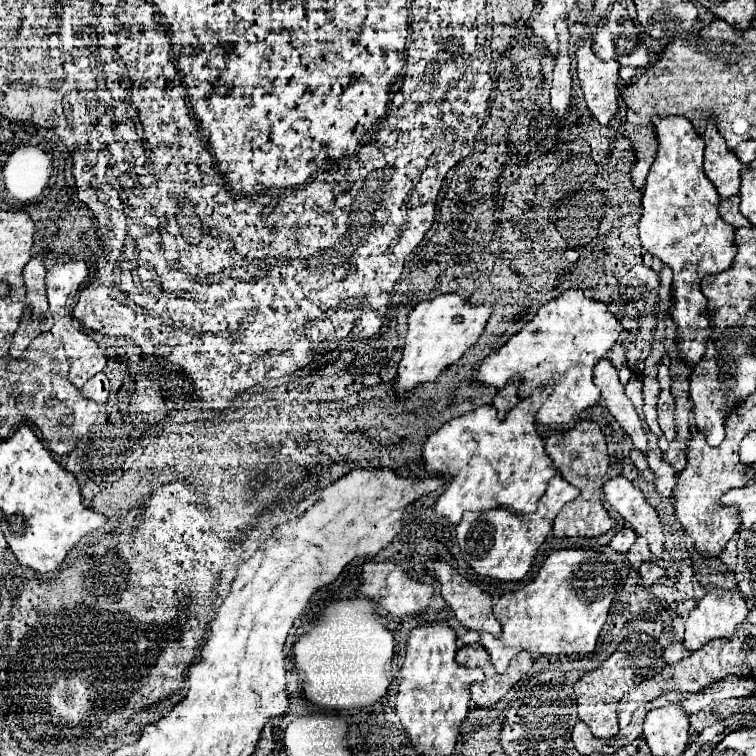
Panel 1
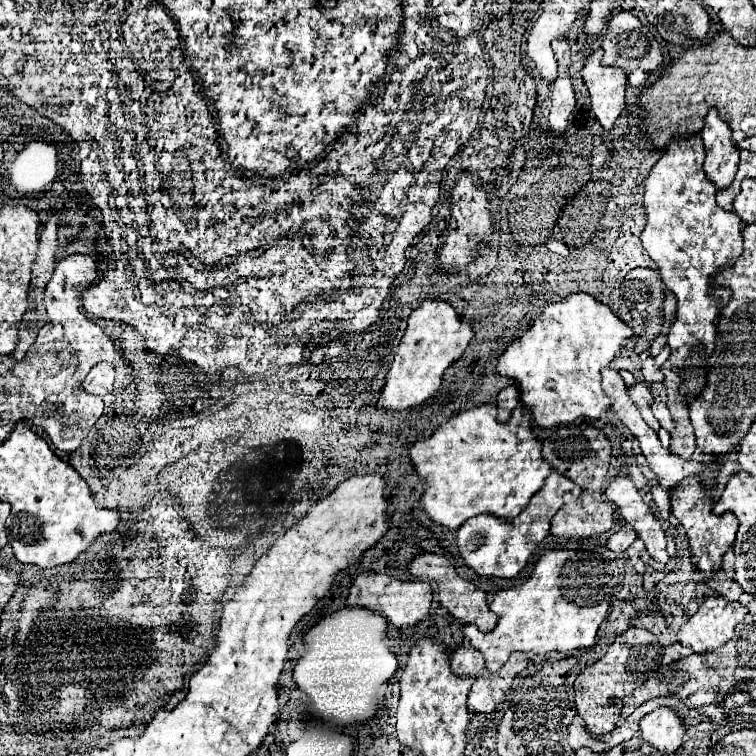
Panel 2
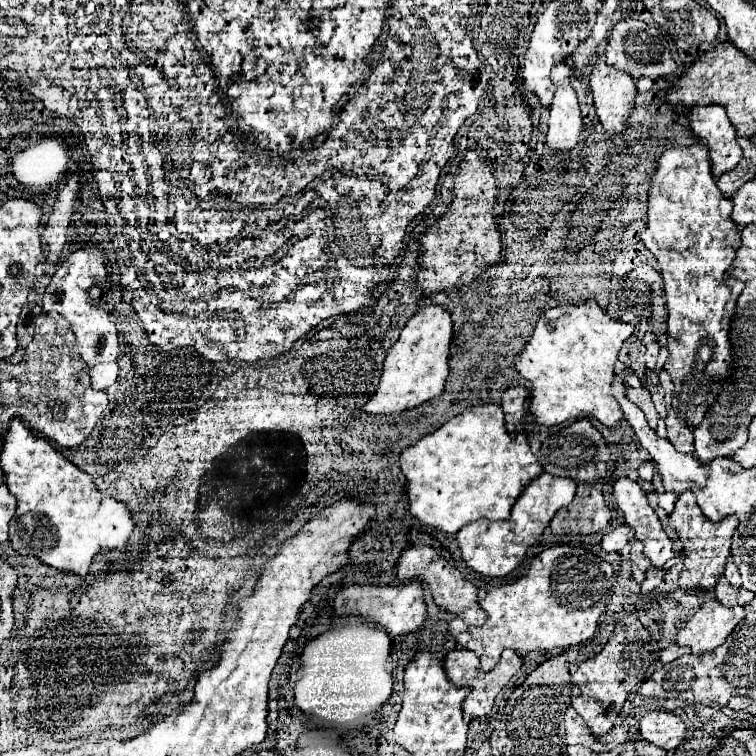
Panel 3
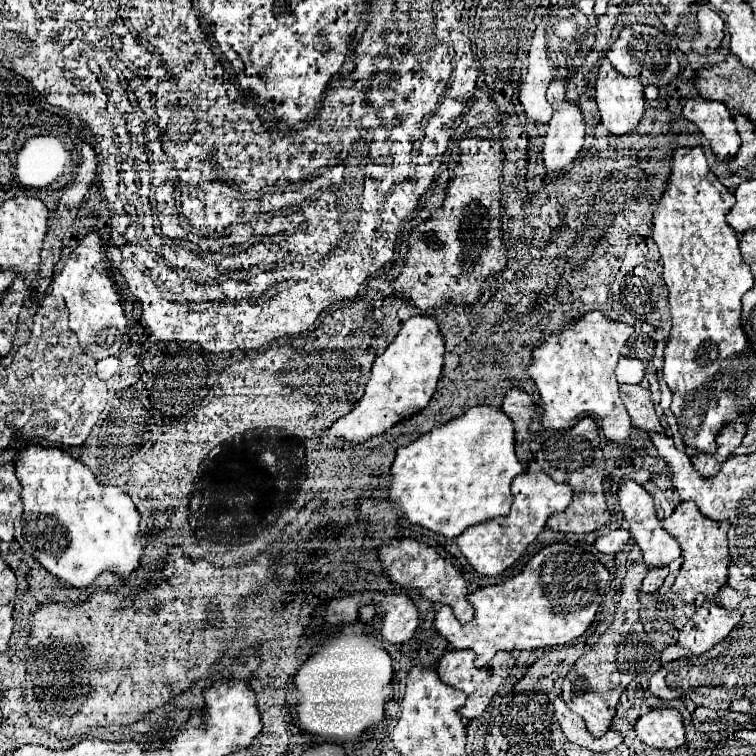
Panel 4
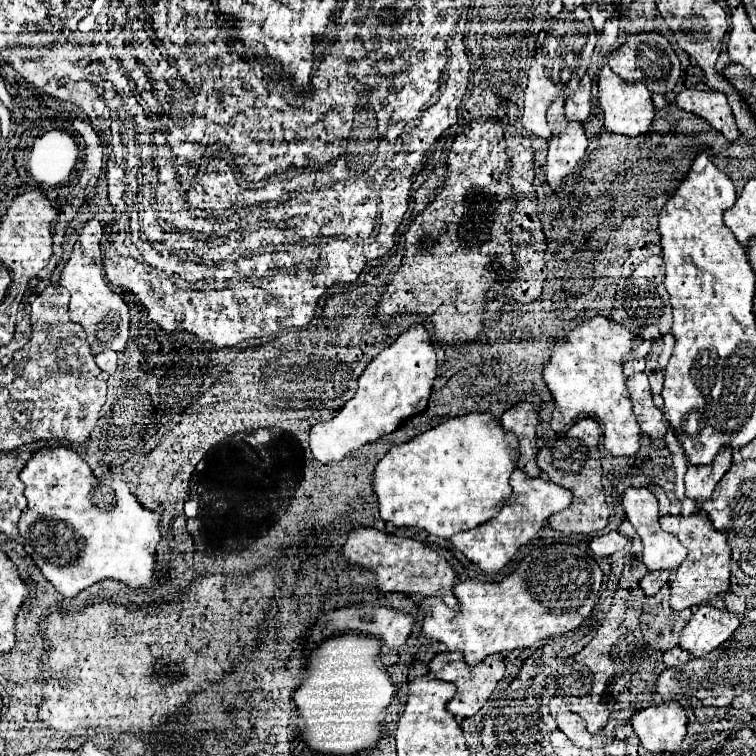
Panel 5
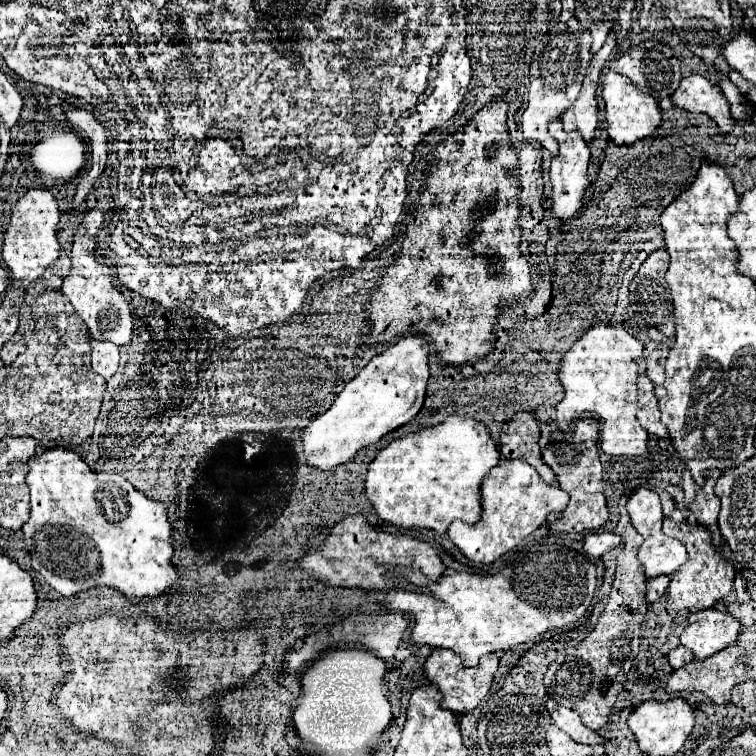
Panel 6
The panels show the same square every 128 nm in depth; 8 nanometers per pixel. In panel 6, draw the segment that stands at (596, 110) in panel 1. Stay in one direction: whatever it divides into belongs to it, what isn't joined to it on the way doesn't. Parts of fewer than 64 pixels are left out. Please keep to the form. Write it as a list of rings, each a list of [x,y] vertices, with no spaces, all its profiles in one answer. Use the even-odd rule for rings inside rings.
[[[608,72],[602,82],[602,98],[606,104],[606,122],[608,122],[608,134],[618,146],[630,146],[638,140],[642,140],[642,128],[650,128],[650,118],[660,118],[658,102],[648,96],[646,92],[640,92],[634,88],[634,84],[620,76],[618,72]]]

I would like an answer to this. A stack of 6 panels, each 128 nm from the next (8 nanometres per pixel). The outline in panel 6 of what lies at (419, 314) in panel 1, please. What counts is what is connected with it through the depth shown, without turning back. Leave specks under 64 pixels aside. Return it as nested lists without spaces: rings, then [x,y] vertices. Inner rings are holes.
[[[406,336],[374,356],[356,378],[346,382],[330,410],[316,416],[302,432],[308,464],[320,470],[344,464],[360,448],[378,442],[388,432],[410,422],[424,404],[428,378],[428,342],[420,336]]]

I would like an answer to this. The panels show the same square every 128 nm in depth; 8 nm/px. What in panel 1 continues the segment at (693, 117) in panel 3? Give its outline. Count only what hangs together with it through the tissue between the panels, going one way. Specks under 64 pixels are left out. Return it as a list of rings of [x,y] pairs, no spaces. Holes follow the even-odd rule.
[[[710,120],[704,132],[704,174],[716,186],[718,194],[726,200],[740,194],[740,172],[746,168],[734,152],[726,148],[724,138],[716,130],[716,122]]]

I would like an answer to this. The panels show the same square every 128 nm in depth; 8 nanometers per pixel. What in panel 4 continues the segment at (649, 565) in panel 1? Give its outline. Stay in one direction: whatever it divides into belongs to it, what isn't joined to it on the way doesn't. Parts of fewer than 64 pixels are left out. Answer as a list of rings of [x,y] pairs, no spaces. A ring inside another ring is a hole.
[[[650,568],[646,578],[644,578],[644,582],[642,582],[642,586],[640,586],[640,590],[650,592],[650,594],[656,592],[662,586],[666,576],[668,576],[668,568]]]

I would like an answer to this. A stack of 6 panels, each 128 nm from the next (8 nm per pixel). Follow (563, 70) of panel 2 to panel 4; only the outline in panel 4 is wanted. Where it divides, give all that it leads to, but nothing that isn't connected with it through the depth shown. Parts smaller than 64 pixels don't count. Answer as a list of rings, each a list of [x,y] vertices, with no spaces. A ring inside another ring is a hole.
[[[554,78],[546,91],[546,99],[552,108],[552,120],[548,122],[542,158],[544,158],[544,164],[546,164],[548,170],[562,170],[568,164],[572,164],[572,160],[582,150],[582,142],[584,142],[584,118],[582,118],[582,112],[580,112],[578,104],[568,104],[566,92],[565,78]]]

